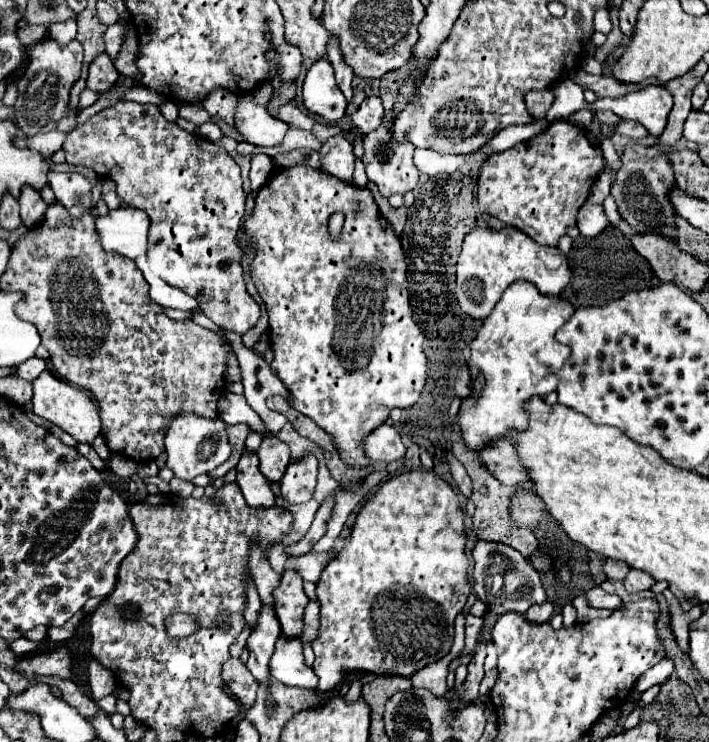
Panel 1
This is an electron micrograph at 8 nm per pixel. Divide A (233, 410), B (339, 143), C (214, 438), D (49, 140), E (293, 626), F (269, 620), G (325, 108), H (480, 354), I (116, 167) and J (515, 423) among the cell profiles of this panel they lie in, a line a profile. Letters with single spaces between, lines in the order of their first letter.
A
B
C
D
E
F
G
H J
I

